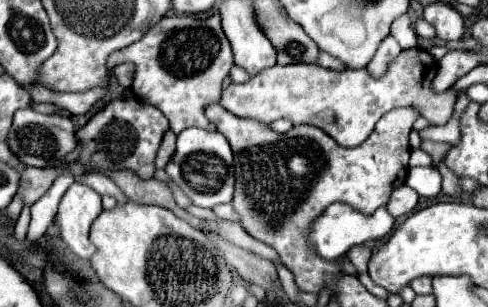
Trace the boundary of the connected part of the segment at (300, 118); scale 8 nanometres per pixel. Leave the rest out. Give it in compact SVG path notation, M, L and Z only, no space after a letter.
M413 48L403 50L383 78L371 78L365 68L361 70L327 70L317 64L289 64L271 66L261 70L245 84L231 82L221 92L221 104L235 116L255 118L271 124L277 118L289 118L293 124L313 124L341 146L359 146L373 130L375 122L389 110L399 106L415 106L431 124L441 126L453 114L457 92L447 90L435 94L431 80L435 76L437 62L427 50Z

